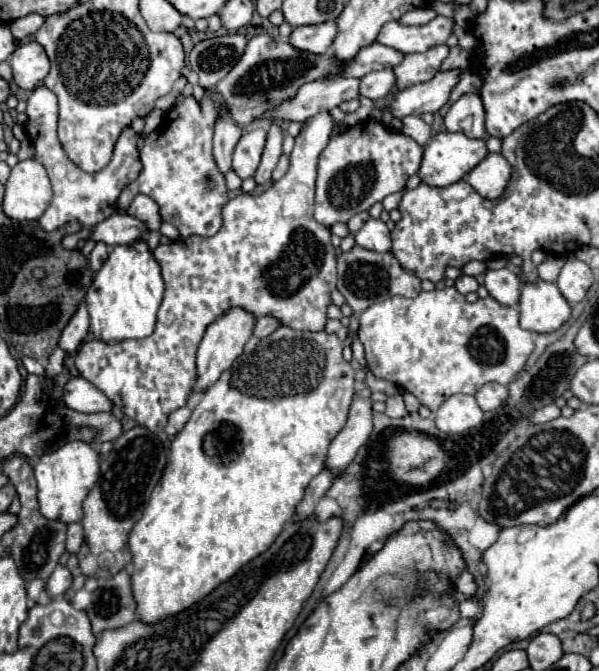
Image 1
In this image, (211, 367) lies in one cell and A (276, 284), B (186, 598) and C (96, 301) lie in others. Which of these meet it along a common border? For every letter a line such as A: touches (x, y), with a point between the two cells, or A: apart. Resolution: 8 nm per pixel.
A: touches (205, 331)
B: touches (224, 370)
C: apart

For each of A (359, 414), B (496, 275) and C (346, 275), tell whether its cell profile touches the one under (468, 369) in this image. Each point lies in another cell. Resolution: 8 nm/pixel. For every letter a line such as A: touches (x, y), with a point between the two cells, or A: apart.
A: apart
B: touches (500, 302)
C: touches (388, 298)

